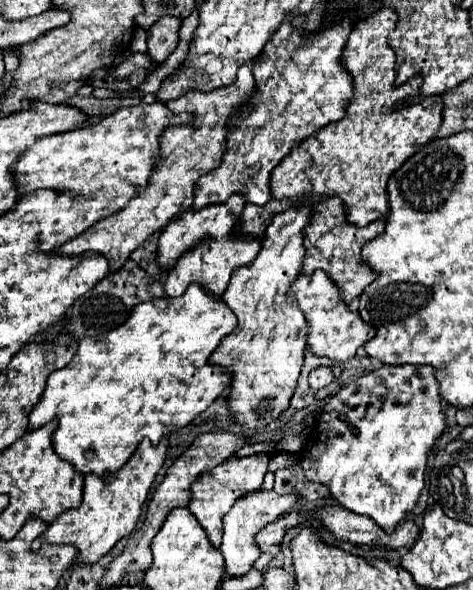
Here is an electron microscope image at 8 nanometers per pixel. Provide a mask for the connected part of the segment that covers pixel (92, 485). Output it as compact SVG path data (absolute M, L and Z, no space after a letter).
M166 436L156 446L152 446L150 440L144 440L140 448L136 448L132 458L118 472L106 474L104 478L96 474L88 474L84 478L82 504L74 510L66 510L64 514L60 514L46 528L46 532L40 534L40 538L34 542L34 548L38 548L40 544L72 544L78 550L76 564L90 566L98 562L104 554L108 554L114 548L118 540L122 540L124 536L130 536L130 532L134 530L140 518L142 506L146 502L148 490L166 458L166 450L168 450Z

